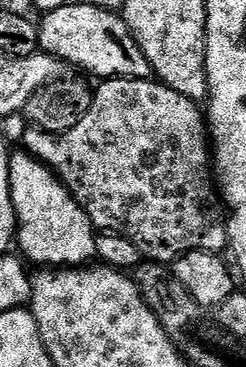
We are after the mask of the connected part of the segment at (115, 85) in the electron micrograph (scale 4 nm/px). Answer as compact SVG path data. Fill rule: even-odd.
M113 78L103 81L104 97L93 99L90 110L69 132L44 132L41 128L29 127L24 136L23 151L29 152L36 160L51 168L56 177L70 190L70 194L86 210L93 228L100 232L120 232L129 236L140 247L141 257L149 261L171 265L183 252L202 250L203 252L223 253L229 247L228 216L222 203L221 193L218 191L217 181L214 179L214 168L210 163L210 128L206 123L205 113L201 105L195 100L178 94L178 90L170 90L163 82L153 78L151 80L129 80L127 78Z

